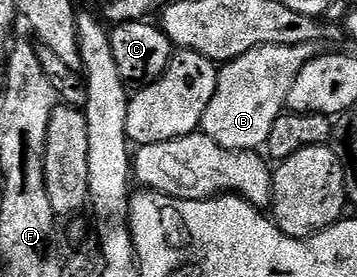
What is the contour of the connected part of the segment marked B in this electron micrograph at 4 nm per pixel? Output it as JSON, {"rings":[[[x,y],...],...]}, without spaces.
{"rings":[[[315,43],[306,45],[266,45],[250,49],[250,53],[242,53],[242,57],[231,59],[219,68],[216,76],[214,97],[210,97],[210,105],[206,105],[206,113],[200,122],[203,134],[210,136],[219,147],[231,151],[256,151],[263,148],[270,137],[270,129],[274,121],[285,114],[288,94],[302,69],[318,53]]]}

